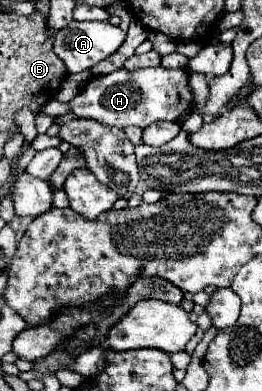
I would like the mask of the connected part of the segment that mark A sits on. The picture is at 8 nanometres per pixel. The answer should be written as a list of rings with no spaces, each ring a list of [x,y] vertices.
[[[70,22],[66,28],[62,28],[56,34],[54,52],[64,60],[68,74],[78,74],[106,60],[122,46],[124,40],[126,40],[126,32],[120,26],[114,26],[110,22]]]

